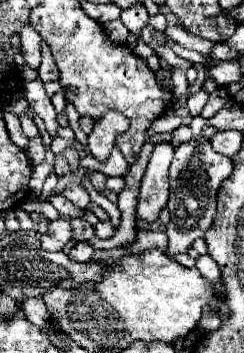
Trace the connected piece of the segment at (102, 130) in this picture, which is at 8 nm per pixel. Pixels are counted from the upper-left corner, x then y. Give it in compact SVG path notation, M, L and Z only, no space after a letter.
M110 110L102 120L98 120L94 124L92 134L88 136L94 158L100 162L106 162L114 148L114 136L118 136L120 132L128 128L130 128L130 120L124 114L114 112L114 110Z

